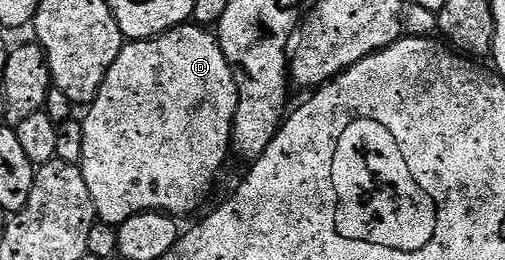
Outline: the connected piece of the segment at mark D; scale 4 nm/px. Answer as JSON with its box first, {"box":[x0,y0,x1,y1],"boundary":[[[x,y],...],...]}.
{"box":[80,25,238,225],"boundary":[[[183,25],[165,31],[154,39],[130,41],[123,46],[116,61],[112,61],[112,69],[108,69],[98,95],[93,103],[89,104],[90,119],[81,120],[84,129],[84,153],[80,166],[84,181],[88,181],[88,193],[92,193],[95,216],[101,222],[117,225],[128,221],[128,217],[145,211],[161,211],[175,217],[183,217],[182,215],[196,210],[205,201],[206,194],[209,193],[210,186],[213,185],[214,178],[217,177],[218,170],[226,159],[226,154],[231,154],[234,114],[238,108],[238,86],[234,80],[234,71],[230,67],[230,62],[224,57],[222,46],[211,32],[209,35],[206,31],[209,30],[202,25]]]}

